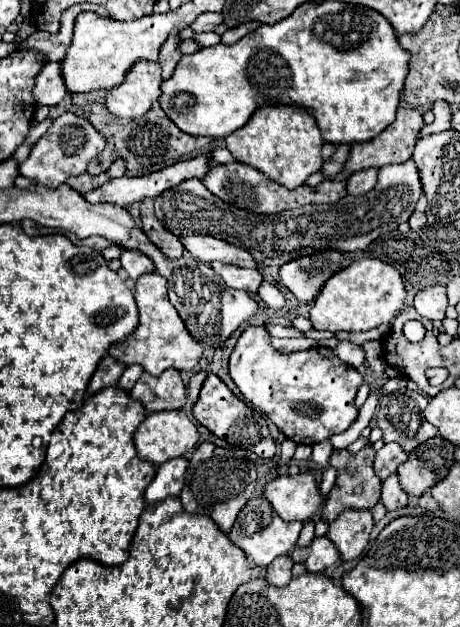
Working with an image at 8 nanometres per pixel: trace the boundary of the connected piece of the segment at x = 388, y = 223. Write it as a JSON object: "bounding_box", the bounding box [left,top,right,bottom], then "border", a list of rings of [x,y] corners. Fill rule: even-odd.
{"bounding_box":[154,159,424,265],"border":[[[410,159],[400,165],[384,165],[378,169],[378,183],[366,195],[346,195],[338,203],[330,205],[302,205],[286,209],[274,215],[258,215],[238,209],[212,195],[200,179],[186,179],[176,187],[166,189],[154,199],[156,217],[174,235],[212,235],[224,239],[236,247],[250,249],[250,255],[262,265],[288,263],[292,259],[312,255],[316,251],[362,251],[368,243],[394,231],[400,223],[406,223],[416,209],[418,197],[424,189],[416,163]]]}

